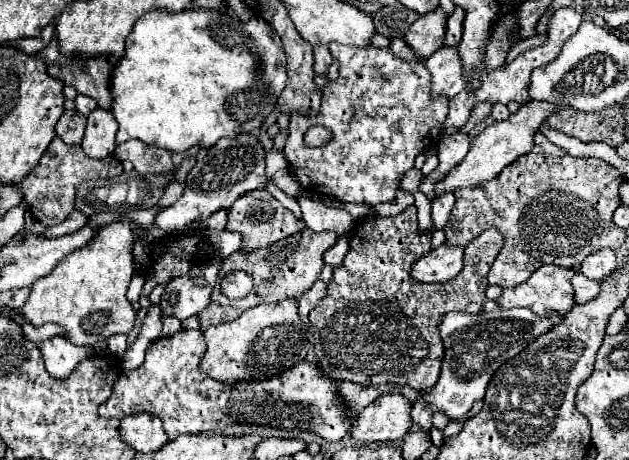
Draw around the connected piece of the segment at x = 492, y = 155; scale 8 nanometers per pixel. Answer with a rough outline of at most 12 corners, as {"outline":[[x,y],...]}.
{"outline":[[527,102],[475,136],[435,196],[477,186],[531,152],[555,104]]}

